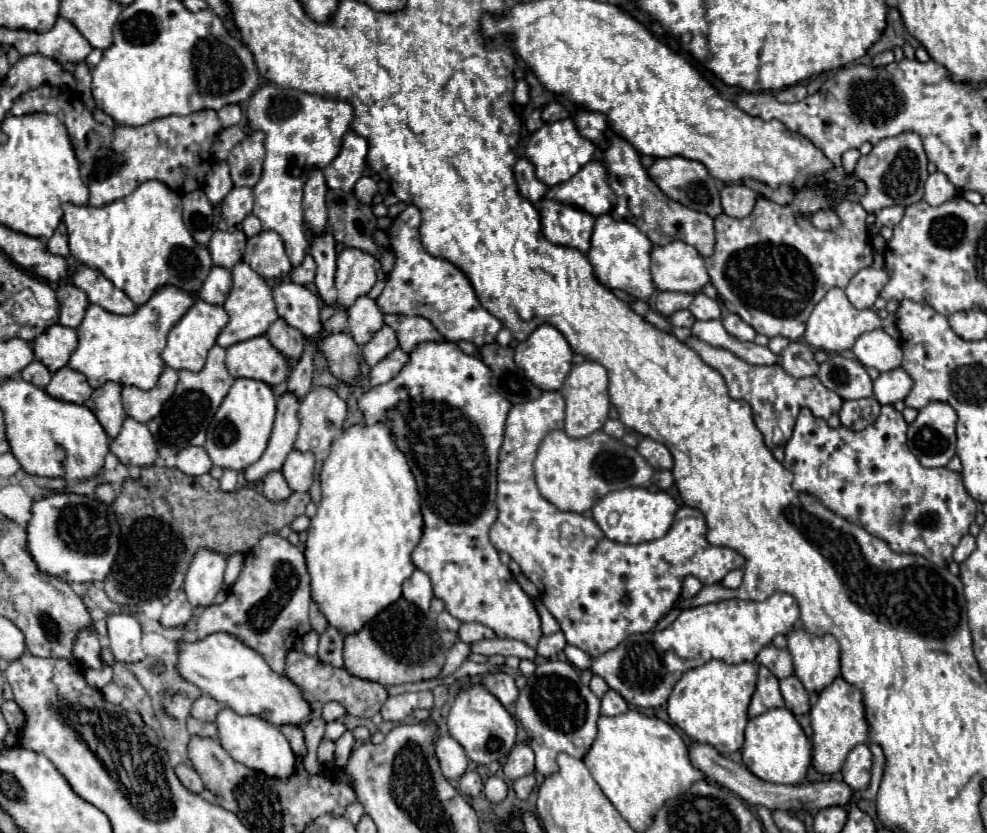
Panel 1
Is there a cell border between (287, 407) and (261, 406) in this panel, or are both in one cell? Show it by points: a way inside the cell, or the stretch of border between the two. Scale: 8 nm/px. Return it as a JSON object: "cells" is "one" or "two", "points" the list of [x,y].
{"cells":"two","points":[[243,472],[250,464],[257,462],[266,451],[275,422],[278,398]]}

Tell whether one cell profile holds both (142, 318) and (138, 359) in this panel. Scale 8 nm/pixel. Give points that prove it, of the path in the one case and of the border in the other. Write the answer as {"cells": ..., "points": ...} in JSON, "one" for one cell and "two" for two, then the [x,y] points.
{"cells":"one","points":[[143,348]]}

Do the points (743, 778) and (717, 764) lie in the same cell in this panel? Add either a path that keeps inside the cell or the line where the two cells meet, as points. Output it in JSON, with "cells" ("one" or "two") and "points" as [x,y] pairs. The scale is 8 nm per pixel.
{"cells":"one","points":[[729,765]]}

